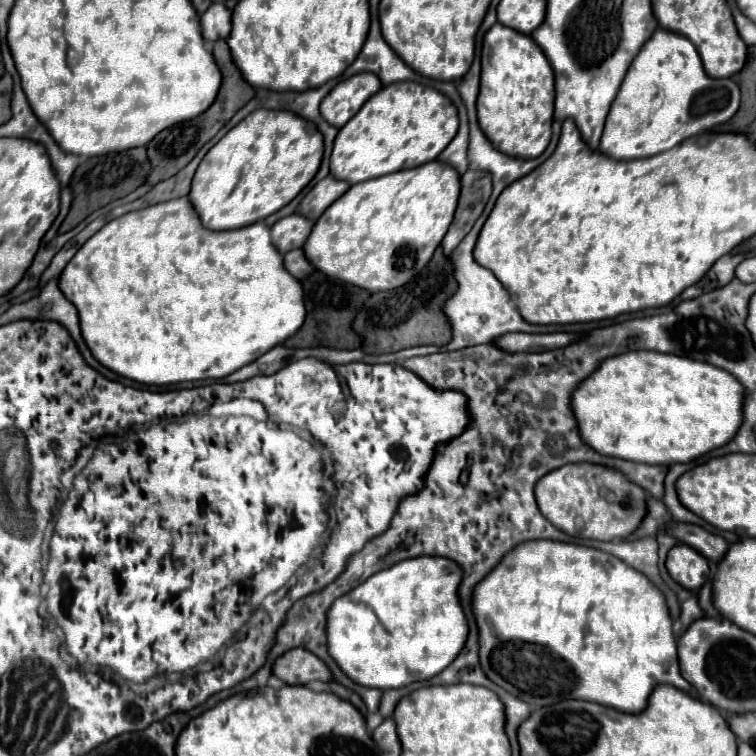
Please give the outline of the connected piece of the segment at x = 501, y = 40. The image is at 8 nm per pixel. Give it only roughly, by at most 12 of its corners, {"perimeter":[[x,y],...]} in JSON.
{"perimeter":[[530,35],[484,37],[478,123],[512,157],[552,139],[554,73]]}

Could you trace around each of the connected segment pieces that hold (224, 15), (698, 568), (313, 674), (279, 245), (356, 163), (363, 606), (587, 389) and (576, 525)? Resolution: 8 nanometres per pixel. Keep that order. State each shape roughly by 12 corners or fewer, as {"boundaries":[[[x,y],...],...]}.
{"boundaries":[[[222,3],[200,17],[204,41],[230,33],[232,13]],[[682,543],[668,551],[670,577],[688,591],[710,577],[708,559]],[[290,649],[272,675],[288,685],[330,681],[328,667],[308,649]],[[288,215],[272,227],[280,253],[302,247],[314,221]],[[386,85],[338,131],[330,175],[356,185],[434,161],[446,95]],[[416,557],[328,609],[328,653],[384,691],[432,679],[468,623],[460,571]],[[630,351],[572,391],[580,439],[634,463],[728,443],[744,387]],[[590,463],[536,483],[540,513],[582,539],[622,539],[646,493]]]}

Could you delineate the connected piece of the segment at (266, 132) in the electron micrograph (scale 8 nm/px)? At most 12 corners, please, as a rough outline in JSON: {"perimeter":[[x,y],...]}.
{"perimeter":[[256,109],[202,159],[206,229],[252,225],[316,175],[322,133]]}

